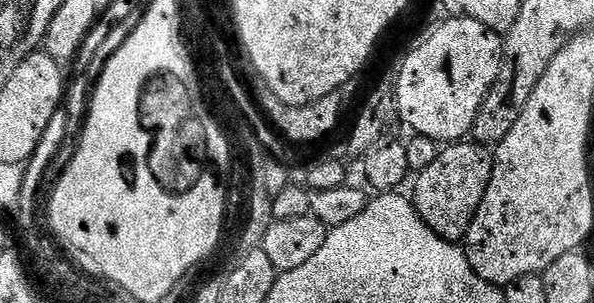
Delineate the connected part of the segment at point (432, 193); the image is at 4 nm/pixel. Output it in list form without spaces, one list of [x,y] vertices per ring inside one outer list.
[[[461,141],[445,146],[438,157],[434,157],[434,165],[415,176],[416,188],[410,196],[417,217],[425,227],[439,239],[447,243],[459,244],[468,238],[468,230],[474,221],[474,213],[478,213],[478,205],[482,205],[482,197],[486,197],[486,189],[492,176],[493,156],[475,141]]]

